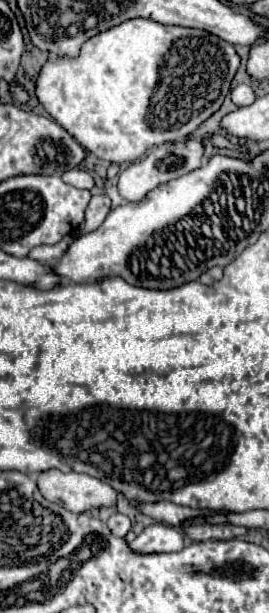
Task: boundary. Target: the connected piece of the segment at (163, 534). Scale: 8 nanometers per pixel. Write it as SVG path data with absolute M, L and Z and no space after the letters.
M149 525L145 527L131 543L129 549L133 553L171 553L183 549L183 535L177 527L169 525Z

